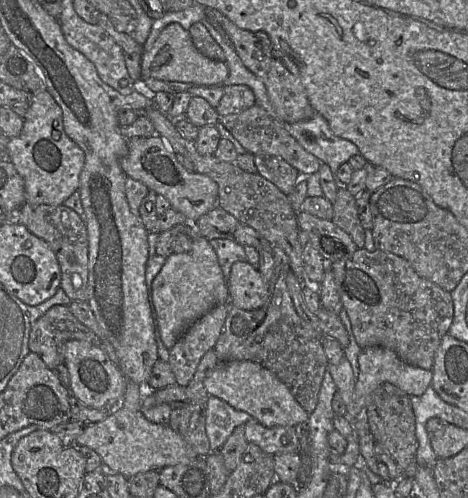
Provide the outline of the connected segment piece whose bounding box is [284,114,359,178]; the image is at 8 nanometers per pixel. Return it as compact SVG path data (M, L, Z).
M320 114L308 120L284 123L284 127L306 151L327 164L335 178L339 166L359 153L354 143L331 131L326 119Z

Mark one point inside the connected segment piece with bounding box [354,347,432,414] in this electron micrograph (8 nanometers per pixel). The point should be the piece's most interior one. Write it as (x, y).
(377, 365)

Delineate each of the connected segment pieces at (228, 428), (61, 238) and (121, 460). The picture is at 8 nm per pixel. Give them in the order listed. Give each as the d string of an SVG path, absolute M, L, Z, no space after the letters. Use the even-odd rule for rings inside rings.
M209 395L206 402L206 433L212 452L218 451L238 426L254 420L247 412L237 410L226 401Z
M29 204L17 209L19 223L46 241L54 251L61 269L61 286L72 301L87 302L89 243L87 225L81 215L65 204Z
M126 379L123 399L118 399L111 407L114 407L113 413L98 423L85 425L74 442L76 446L87 446L96 451L107 472L119 473L129 479L138 473L159 471L164 467L200 457L191 451L182 436L168 424L147 420L142 413L140 384Z

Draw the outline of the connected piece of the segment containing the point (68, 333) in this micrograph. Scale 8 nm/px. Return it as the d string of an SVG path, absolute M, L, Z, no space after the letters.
M57 304L34 323L29 336L29 350L37 353L50 369L56 369L64 363L64 345L69 340L84 340L97 347L102 344L100 338L74 316L69 305Z

